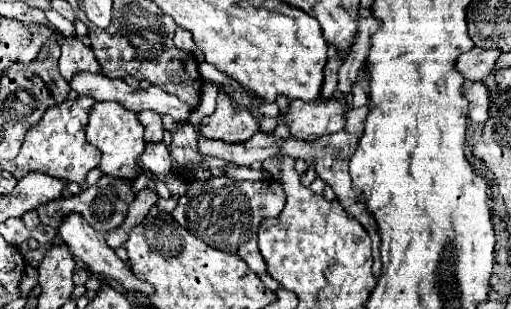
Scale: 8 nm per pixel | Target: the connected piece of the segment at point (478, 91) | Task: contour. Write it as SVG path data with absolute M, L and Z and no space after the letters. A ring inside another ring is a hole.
M464 82L464 98L468 100L468 118L476 124L482 124L488 118L488 88L482 82Z

